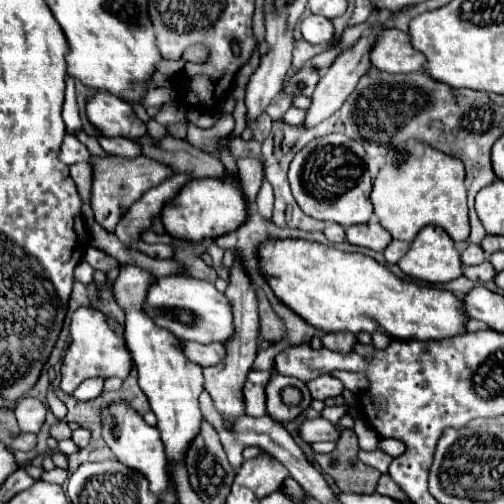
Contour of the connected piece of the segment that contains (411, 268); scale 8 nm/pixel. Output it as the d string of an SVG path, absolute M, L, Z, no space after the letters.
M425 226L417 234L409 252L399 260L399 268L411 278L431 284L445 284L463 274L455 244L439 226Z

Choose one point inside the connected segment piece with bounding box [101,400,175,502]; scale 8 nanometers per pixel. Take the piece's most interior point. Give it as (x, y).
(135, 443)

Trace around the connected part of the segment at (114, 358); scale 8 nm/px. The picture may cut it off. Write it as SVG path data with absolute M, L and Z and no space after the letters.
M79 308L71 320L71 338L73 338L73 342L67 348L67 354L61 364L61 388L67 394L71 394L87 378L117 376L117 378L125 380L129 376L129 372L133 368L131 352L127 350L125 338L111 330L103 312L99 312L95 308Z

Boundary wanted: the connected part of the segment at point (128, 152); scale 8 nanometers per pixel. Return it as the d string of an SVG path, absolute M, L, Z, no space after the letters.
M99 136L99 146L109 152L109 154L119 154L119 156L125 156L125 158L137 158L141 156L141 146L135 144L133 140L129 138L107 138L107 136Z

